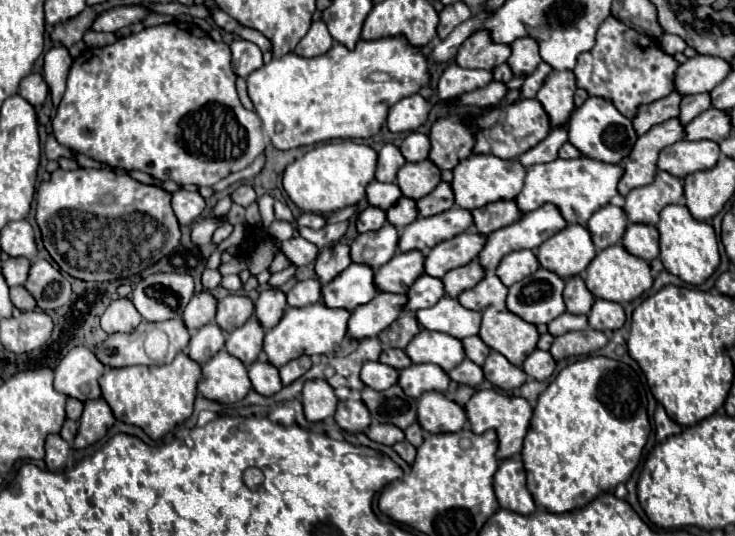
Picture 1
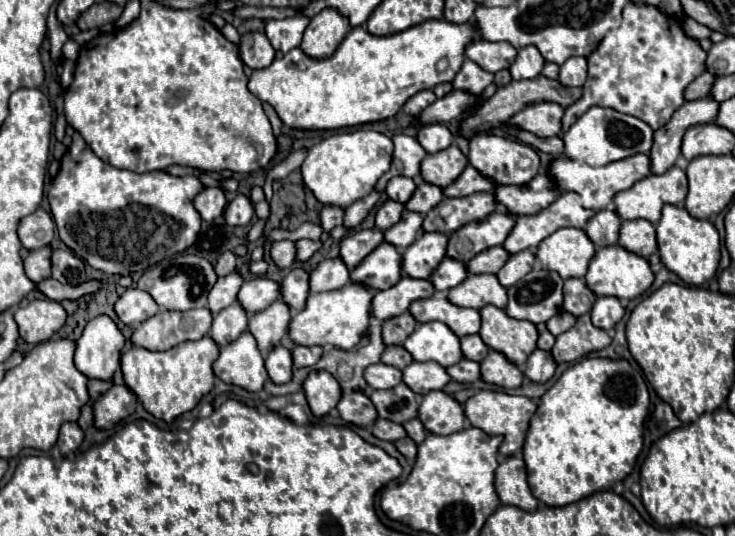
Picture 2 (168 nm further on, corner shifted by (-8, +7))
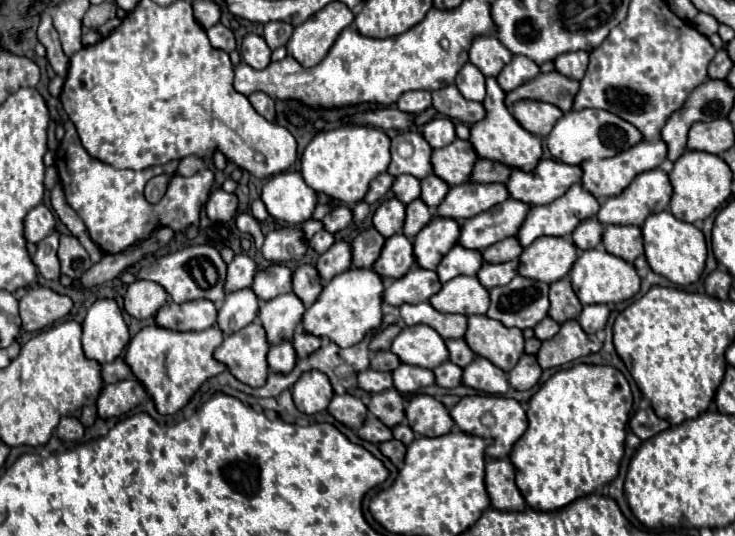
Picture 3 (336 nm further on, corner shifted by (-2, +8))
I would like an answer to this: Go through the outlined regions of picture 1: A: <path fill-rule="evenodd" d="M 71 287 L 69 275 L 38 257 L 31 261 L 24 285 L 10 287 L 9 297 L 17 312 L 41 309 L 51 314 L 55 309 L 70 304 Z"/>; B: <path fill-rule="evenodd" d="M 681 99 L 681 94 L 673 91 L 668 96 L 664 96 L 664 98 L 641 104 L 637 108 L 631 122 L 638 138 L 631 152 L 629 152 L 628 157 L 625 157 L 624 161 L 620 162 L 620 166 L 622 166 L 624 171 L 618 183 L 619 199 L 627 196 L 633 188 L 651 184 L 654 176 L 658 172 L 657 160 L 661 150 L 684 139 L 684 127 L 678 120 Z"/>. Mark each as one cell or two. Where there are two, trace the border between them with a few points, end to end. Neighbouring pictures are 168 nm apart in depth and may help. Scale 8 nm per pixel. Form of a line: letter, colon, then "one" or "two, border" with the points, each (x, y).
A: two, border (24, 285), (33, 298), (36, 308)
B: two, border (677, 117), (671, 117), (653, 125), (638, 137)

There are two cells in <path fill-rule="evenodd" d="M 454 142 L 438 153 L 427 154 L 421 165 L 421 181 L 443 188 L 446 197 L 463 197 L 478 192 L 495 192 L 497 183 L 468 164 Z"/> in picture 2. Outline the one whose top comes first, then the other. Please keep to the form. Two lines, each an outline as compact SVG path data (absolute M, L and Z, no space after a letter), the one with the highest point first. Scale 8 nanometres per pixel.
M454 142L443 151L427 154L421 165L421 181L432 183L443 189L448 187L467 168L468 158L461 152Z
M467 164L467 168L461 172L458 179L445 187L443 193L449 198L463 197L478 192L495 192L497 186L497 183L486 178L486 175L475 169L473 165Z

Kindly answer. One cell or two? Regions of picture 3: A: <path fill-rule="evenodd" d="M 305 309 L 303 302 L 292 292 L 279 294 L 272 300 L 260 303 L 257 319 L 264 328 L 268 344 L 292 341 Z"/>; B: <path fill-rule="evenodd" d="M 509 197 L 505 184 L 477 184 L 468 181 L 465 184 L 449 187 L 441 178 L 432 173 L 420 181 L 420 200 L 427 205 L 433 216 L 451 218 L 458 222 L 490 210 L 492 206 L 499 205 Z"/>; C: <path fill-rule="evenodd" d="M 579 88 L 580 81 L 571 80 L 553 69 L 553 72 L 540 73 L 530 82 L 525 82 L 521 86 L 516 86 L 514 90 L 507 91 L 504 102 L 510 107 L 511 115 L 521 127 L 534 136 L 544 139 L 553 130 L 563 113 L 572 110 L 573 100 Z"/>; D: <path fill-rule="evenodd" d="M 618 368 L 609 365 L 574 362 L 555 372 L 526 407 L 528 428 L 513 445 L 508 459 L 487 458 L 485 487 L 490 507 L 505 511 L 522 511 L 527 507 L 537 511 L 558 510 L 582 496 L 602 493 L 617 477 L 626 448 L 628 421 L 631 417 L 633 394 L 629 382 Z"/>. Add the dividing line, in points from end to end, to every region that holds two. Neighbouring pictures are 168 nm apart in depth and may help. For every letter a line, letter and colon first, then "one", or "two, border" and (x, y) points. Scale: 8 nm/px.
A: one
B: two, border (450, 187), (433, 210), (433, 213)
C: two, border (510, 107), (518, 99), (530, 98), (552, 103), (563, 112)
D: two, border (509, 458), (514, 467), (514, 482), (528, 506)

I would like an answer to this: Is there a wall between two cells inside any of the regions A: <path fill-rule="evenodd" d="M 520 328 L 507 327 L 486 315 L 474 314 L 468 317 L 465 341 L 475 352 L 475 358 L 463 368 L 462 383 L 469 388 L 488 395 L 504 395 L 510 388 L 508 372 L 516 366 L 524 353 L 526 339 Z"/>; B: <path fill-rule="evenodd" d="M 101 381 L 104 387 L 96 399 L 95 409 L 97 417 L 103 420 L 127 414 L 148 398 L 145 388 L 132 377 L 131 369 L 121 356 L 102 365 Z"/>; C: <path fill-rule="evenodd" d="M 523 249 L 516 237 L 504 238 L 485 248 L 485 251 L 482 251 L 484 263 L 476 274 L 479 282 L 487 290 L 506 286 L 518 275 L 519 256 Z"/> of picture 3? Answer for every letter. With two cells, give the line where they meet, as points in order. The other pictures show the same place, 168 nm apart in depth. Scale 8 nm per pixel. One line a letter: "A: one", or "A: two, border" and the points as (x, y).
A: two, border (475, 355), (478, 354), (486, 357), (507, 373)
B: two, border (131, 377), (117, 381), (104, 385)
C: two, border (518, 259), (510, 259), (501, 263), (484, 263)

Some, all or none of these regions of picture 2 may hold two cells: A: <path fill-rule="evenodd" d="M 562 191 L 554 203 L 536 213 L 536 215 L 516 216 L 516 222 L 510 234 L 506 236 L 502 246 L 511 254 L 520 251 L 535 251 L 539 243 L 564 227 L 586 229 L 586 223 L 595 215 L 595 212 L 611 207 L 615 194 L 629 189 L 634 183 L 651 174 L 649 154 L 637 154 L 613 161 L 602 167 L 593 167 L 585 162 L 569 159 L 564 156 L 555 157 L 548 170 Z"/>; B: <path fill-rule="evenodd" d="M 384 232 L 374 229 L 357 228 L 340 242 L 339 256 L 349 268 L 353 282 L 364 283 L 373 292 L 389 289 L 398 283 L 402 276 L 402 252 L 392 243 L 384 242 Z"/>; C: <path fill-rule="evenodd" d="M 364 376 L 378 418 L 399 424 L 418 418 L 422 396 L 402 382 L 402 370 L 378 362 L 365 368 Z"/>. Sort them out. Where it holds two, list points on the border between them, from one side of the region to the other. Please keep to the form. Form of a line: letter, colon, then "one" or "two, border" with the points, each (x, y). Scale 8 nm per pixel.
A: two, border (562, 192), (564, 190), (574, 190), (581, 198), (581, 203), (594, 212)
B: two, border (384, 242), (376, 246), (350, 272)
C: two, border (402, 382), (391, 388), (371, 390)

